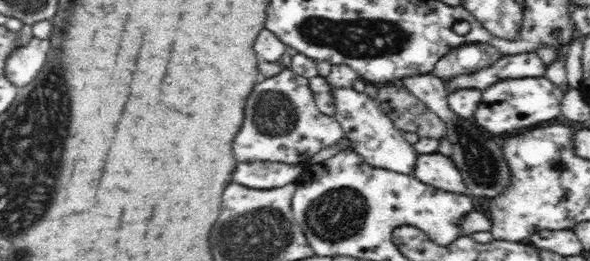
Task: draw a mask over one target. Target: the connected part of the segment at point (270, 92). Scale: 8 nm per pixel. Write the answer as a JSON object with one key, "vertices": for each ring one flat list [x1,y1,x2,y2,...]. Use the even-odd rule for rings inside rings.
{"vertices":[[283,68,279,74,256,85,246,103,244,115,242,129,232,145,236,159,242,163,270,161,296,164,345,137,335,117,326,117,317,109,309,79,291,68]]}

